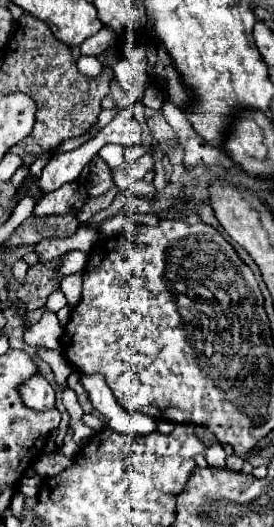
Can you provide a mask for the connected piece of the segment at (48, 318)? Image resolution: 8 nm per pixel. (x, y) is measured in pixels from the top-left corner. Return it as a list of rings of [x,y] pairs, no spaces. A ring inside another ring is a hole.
[[[45,309],[41,321],[37,325],[31,325],[27,331],[25,331],[25,343],[27,345],[43,345],[47,349],[59,349],[59,339],[61,339],[61,325],[59,325],[59,319],[57,319],[57,313]]]

